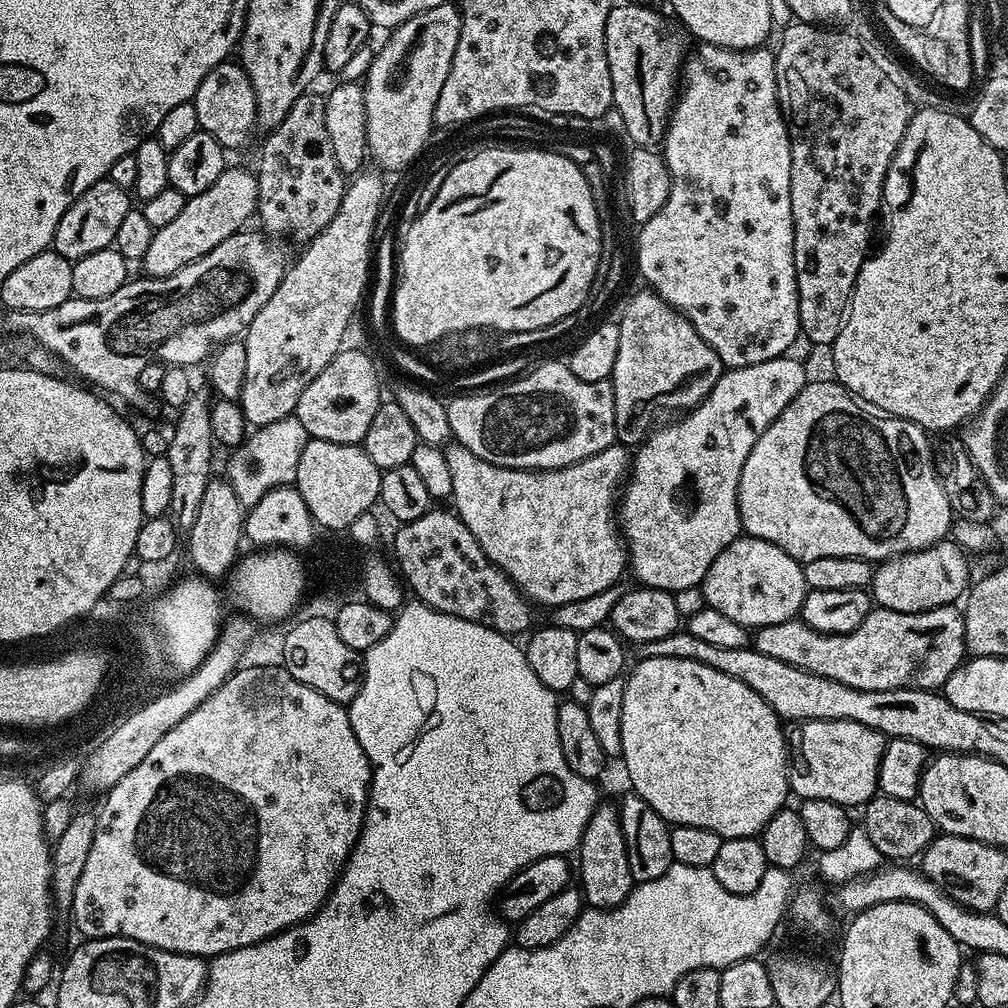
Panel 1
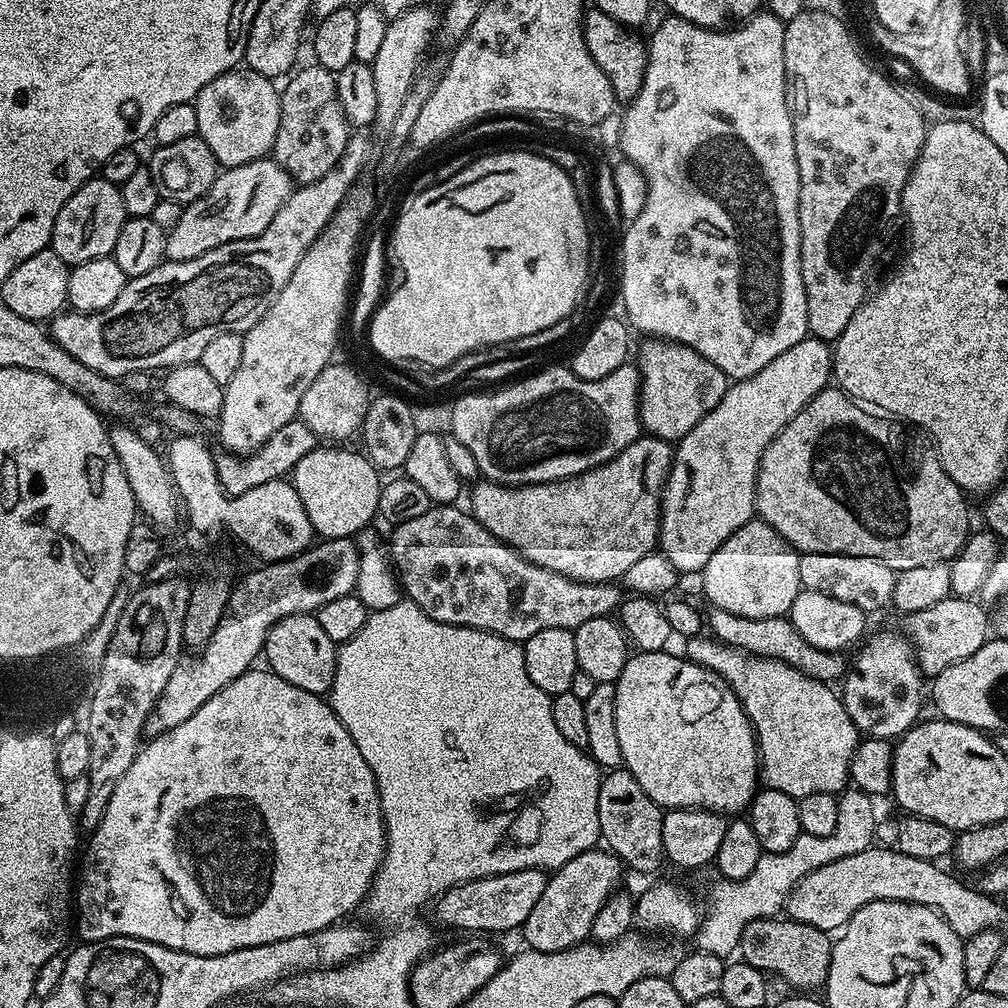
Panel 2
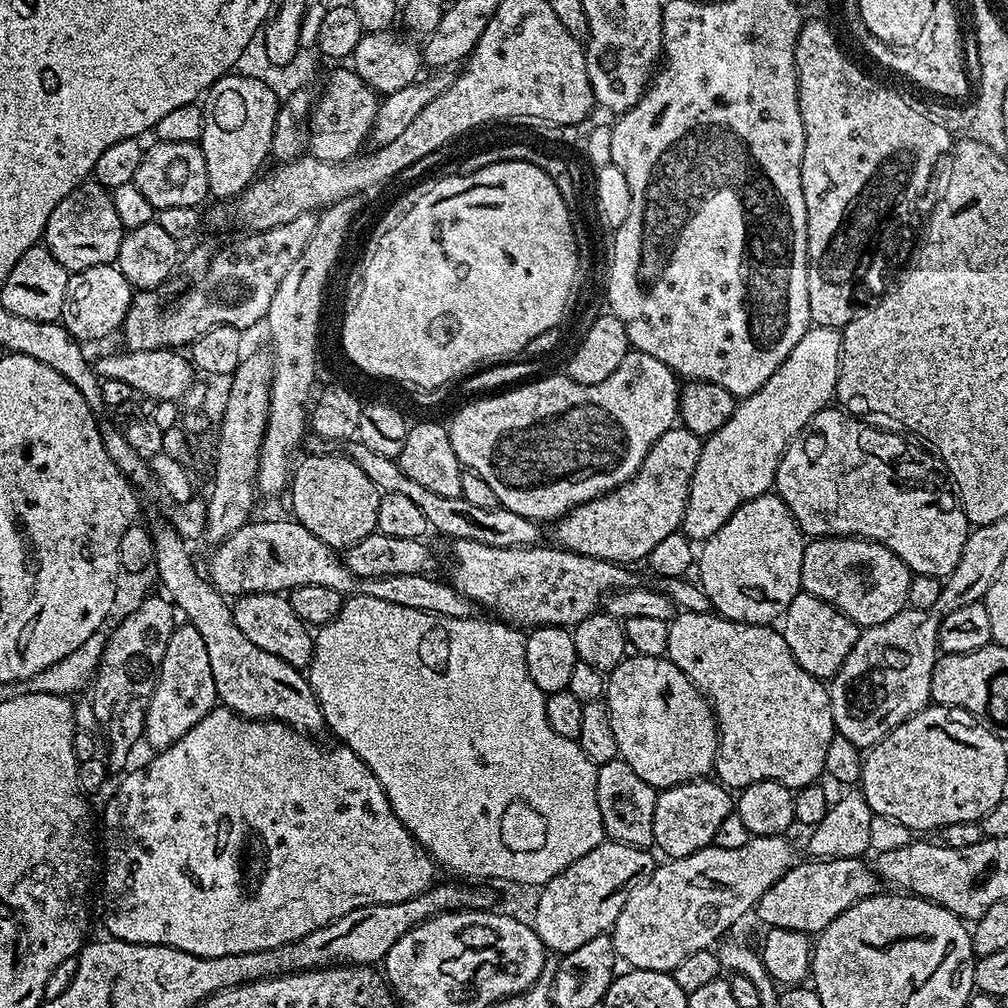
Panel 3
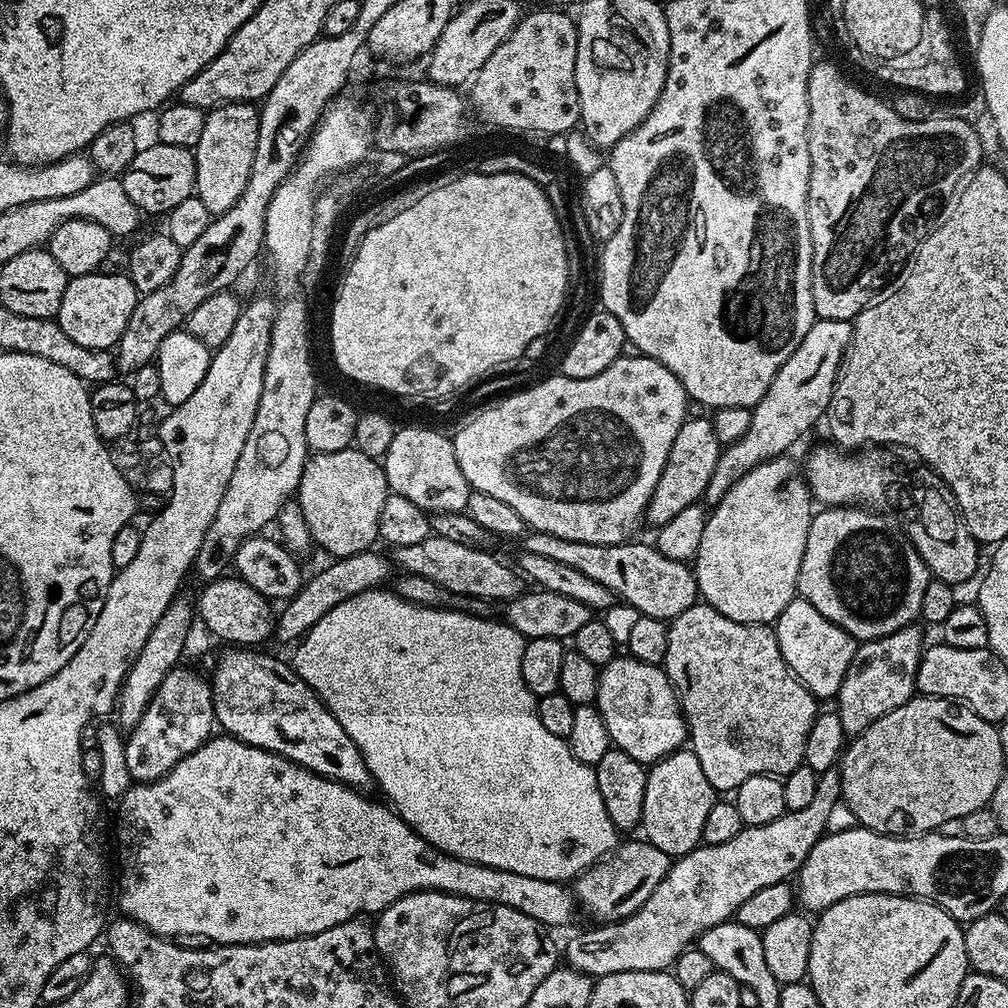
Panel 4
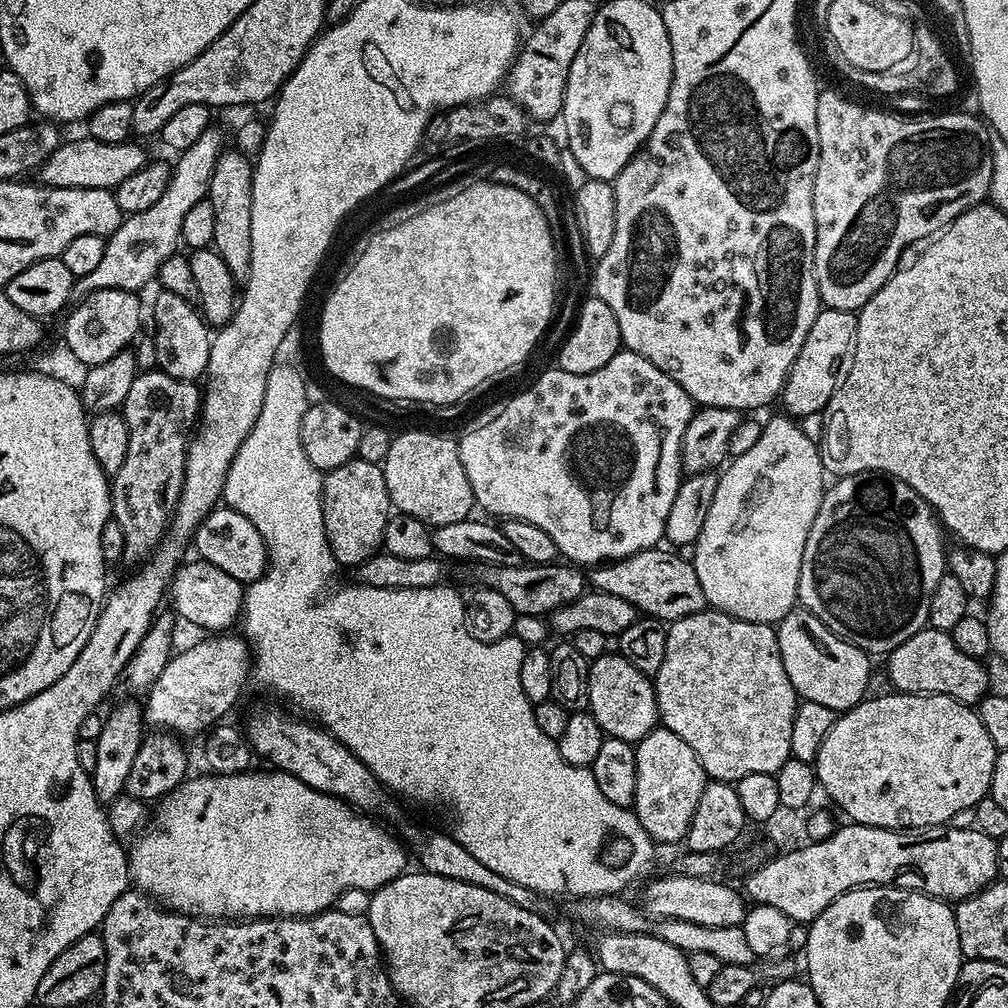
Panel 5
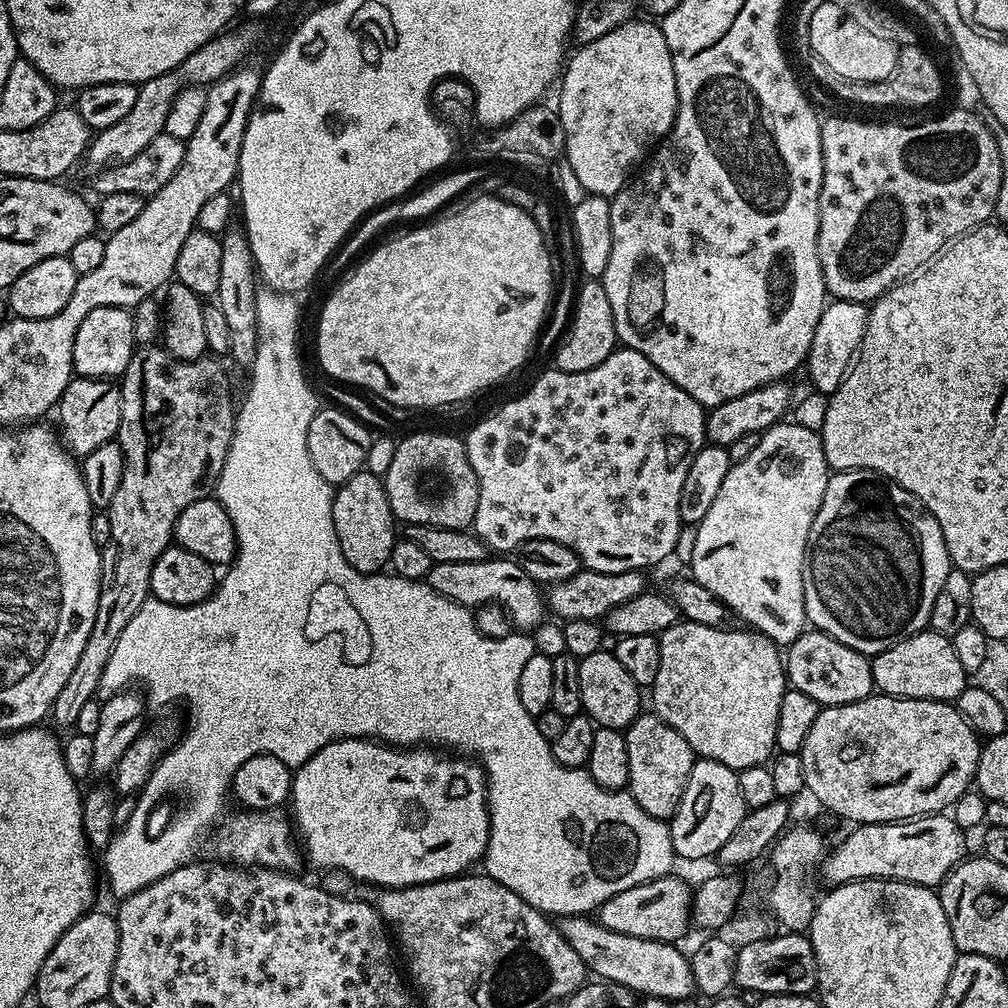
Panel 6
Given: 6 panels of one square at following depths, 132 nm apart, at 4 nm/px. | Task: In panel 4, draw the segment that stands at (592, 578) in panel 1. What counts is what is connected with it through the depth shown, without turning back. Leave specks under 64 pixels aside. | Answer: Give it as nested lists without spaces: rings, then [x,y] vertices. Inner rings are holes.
[[[707,415],[694,416],[685,419],[684,425],[678,430],[678,438],[674,438],[674,446],[670,446],[666,466],[662,466],[658,486],[654,486],[654,494],[650,498],[646,513],[646,520],[649,520],[652,526],[670,522],[670,518],[686,510],[686,506],[700,504],[710,478],[714,478],[714,466],[718,466],[722,445],[714,434],[711,419]]]

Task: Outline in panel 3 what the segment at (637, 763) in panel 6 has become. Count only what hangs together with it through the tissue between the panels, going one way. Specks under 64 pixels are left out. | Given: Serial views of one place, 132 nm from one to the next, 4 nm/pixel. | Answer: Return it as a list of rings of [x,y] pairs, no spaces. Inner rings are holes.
[[[705,778],[703,780],[691,780],[690,782],[686,782],[685,784],[675,784],[673,788],[665,788],[663,791],[657,795],[656,805],[654,806],[654,844],[658,849],[661,848],[662,851],[665,852],[665,857],[675,858],[677,856],[689,856],[690,854],[694,854],[698,850],[702,850],[703,848],[709,847],[712,844],[712,839],[714,838],[714,834],[718,834],[718,825],[723,822],[728,816],[733,815],[734,812],[734,796],[729,789],[725,788],[723,784],[717,782],[712,778]]]

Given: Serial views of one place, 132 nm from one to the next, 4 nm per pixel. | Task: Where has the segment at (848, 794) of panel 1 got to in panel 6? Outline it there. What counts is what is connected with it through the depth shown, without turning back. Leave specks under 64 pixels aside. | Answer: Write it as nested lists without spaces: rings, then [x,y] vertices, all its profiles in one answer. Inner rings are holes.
[[[684,620],[660,633],[658,678],[654,678],[650,686],[651,711],[678,730],[697,757],[739,770],[767,765],[777,751],[778,710],[782,708],[786,691],[786,664],[781,649],[767,636],[755,630],[735,632],[728,627],[702,626],[693,620]]]

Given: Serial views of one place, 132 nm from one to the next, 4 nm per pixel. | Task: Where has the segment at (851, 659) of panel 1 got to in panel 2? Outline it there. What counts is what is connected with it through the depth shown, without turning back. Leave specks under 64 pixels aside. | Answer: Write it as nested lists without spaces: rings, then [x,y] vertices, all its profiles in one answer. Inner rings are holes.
[[[951,595],[926,610],[907,613],[903,631],[915,652],[916,664],[925,677],[935,678],[946,666],[962,662],[990,638],[990,616],[984,613],[985,605],[972,598]],[[709,607],[707,611],[707,631],[721,644],[749,652],[752,656],[765,656],[766,658],[781,660],[815,680],[836,682],[845,675],[845,653],[827,652],[826,650],[818,650],[818,646],[810,646],[810,642],[806,642],[806,638],[802,638],[802,634],[798,634],[798,630],[793,626],[791,619],[784,616],[742,618],[742,614],[730,614],[730,610],[714,607]]]

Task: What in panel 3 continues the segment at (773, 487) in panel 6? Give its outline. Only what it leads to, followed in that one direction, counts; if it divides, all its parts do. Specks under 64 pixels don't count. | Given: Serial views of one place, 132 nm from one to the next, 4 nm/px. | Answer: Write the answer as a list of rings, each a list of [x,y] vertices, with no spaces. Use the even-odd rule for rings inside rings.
[[[775,494],[759,496],[748,500],[714,534],[703,541],[698,552],[700,565],[700,587],[708,596],[708,603],[725,620],[737,620],[743,624],[767,624],[779,621],[784,612],[801,592],[800,575],[802,574],[802,554],[806,537],[801,532],[794,514]]]

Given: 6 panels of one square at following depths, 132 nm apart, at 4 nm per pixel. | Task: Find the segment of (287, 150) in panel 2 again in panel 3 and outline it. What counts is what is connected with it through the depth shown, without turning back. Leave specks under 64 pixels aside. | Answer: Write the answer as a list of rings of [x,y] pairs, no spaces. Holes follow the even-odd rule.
[[[336,66],[328,76],[328,85],[324,93],[311,106],[307,117],[308,143],[307,155],[322,162],[343,164],[355,157],[365,143],[369,143],[372,134],[372,123],[381,102],[381,97],[351,67]]]

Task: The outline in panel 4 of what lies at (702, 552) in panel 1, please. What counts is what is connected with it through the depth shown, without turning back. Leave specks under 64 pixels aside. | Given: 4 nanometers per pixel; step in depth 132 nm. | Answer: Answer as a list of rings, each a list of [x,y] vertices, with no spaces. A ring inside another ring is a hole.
[[[817,318],[806,330],[806,338],[782,362],[778,374],[770,382],[766,394],[752,409],[750,430],[733,444],[727,445],[714,466],[714,478],[706,486],[703,494],[709,505],[716,505],[734,486],[738,478],[745,476],[754,466],[785,455],[828,411],[828,403],[836,389],[836,378],[846,359],[848,345],[852,343],[852,324],[847,320],[821,320]]]

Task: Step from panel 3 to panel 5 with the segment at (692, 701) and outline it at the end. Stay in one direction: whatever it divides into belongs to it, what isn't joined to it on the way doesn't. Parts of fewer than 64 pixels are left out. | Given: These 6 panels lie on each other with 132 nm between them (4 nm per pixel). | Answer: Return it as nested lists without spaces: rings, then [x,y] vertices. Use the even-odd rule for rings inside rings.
[[[619,654],[599,656],[597,660],[589,663],[588,669],[590,670],[590,698],[587,711],[591,712],[598,726],[602,726],[605,737],[613,736],[619,740],[635,742],[657,727],[660,711],[656,701],[656,685],[649,677],[642,674],[642,670],[634,670],[634,666],[630,666],[630,662],[626,662],[626,658],[622,658]]]

